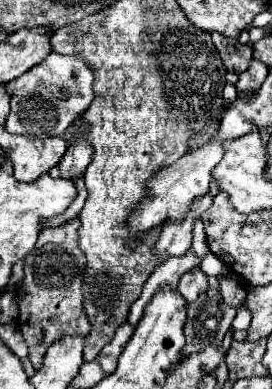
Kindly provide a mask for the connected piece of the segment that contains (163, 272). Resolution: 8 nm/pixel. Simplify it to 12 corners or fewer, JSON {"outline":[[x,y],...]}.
{"outline":[[189,249],[167,259],[147,279],[131,307],[129,323],[139,323],[145,303],[161,287],[177,287],[181,275],[201,259]]}

